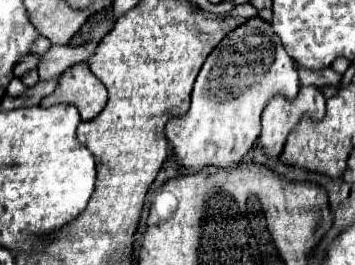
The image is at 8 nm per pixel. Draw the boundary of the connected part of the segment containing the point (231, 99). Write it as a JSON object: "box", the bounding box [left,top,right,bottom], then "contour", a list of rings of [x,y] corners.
{"box":[165,16,299,172],"contour":[[[259,16],[249,18],[231,30],[207,56],[193,86],[189,112],[171,118],[165,126],[177,162],[189,172],[209,164],[227,168],[241,162],[259,138],[263,106],[275,94],[295,98],[299,86],[297,62],[285,52],[271,24]]]}

